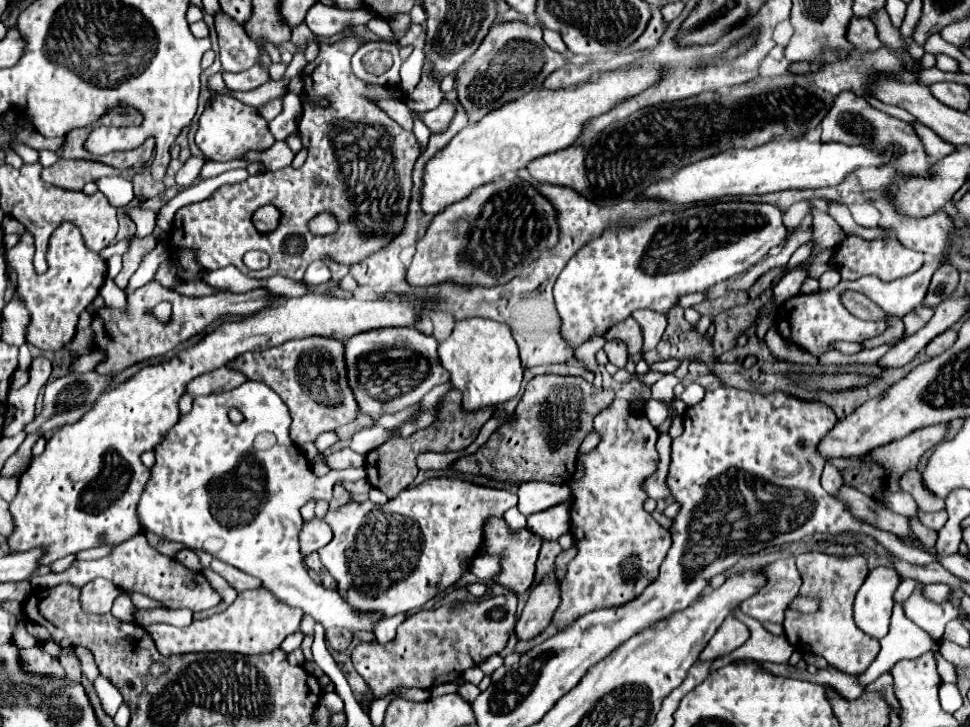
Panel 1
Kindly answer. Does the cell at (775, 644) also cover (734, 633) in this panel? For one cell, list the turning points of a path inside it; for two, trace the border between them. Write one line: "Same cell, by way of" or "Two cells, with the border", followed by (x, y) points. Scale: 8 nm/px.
Two cells, with the border (713, 660), (730, 655), (730, 653), (744, 645), (750, 638), (748, 626), (739, 619), (736, 619), (733, 614)

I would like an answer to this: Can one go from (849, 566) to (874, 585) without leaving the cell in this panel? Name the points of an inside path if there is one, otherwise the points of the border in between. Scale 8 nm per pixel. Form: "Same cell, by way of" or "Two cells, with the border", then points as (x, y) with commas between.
Two cells, with the border (869, 570), (864, 584), (856, 593), (853, 618), (856, 620), (856, 625), (865, 634), (879, 640)

